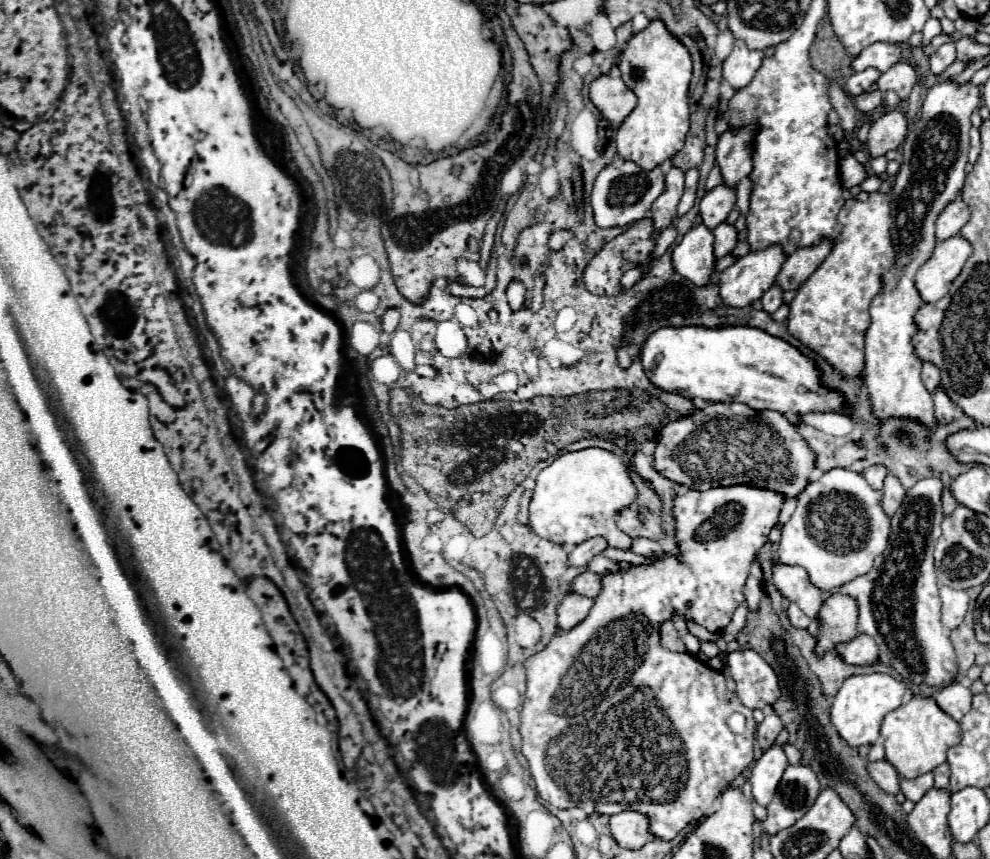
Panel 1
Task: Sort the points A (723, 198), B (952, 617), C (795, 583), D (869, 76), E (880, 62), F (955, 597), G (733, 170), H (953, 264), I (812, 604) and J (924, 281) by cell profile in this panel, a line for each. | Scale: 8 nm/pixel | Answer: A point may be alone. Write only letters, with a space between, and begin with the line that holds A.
A
B F
C I
D
E
G
H J

